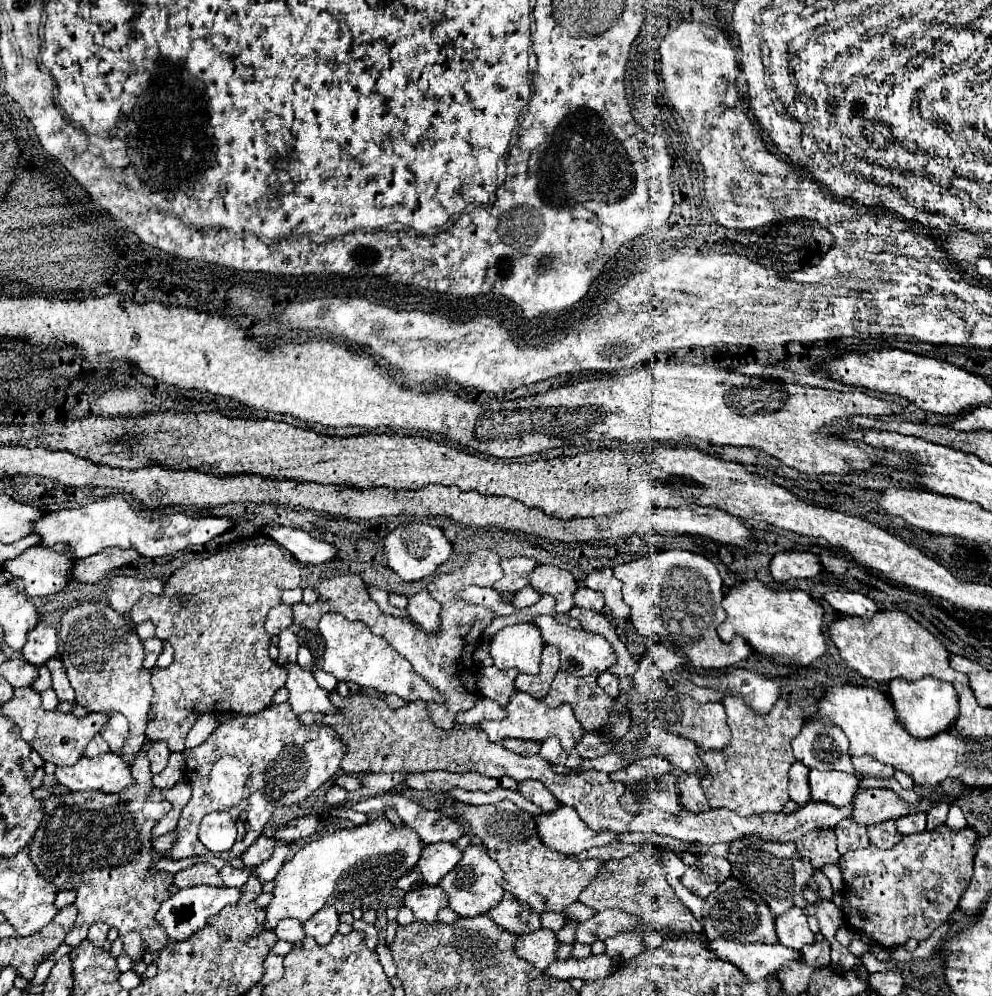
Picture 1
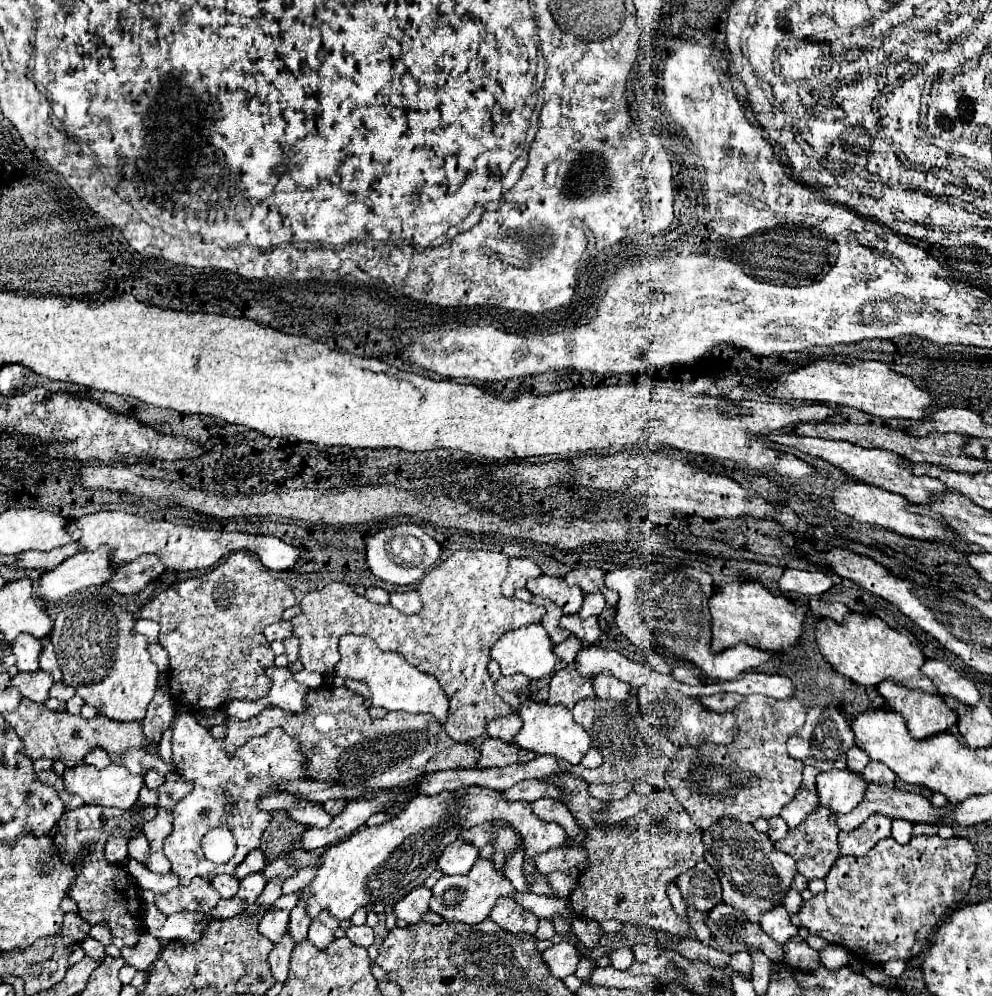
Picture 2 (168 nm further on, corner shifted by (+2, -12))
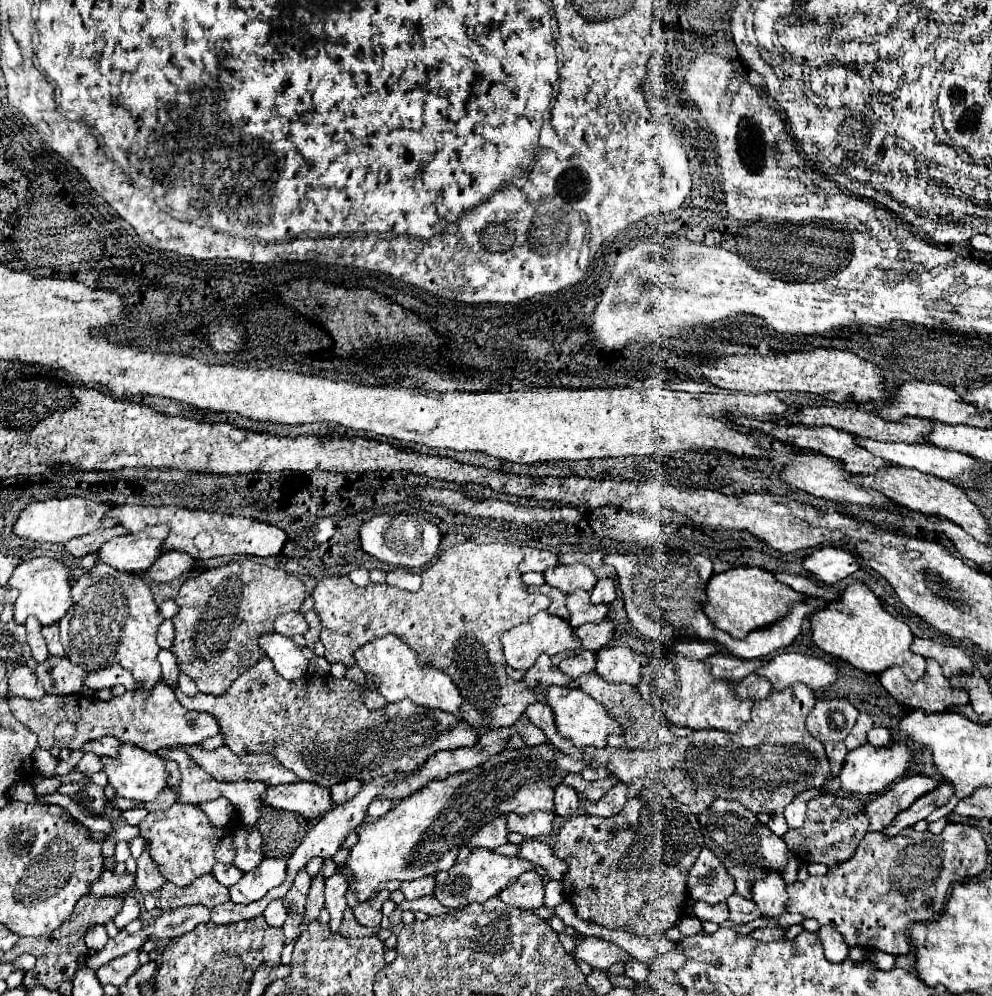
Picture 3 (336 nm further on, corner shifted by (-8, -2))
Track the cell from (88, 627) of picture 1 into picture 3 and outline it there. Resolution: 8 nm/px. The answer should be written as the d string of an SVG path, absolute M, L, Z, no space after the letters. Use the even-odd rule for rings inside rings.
M100 562L74 582L72 600L74 604L58 622L68 660L74 664L90 664L88 670L120 664L132 672L138 690L152 692L162 680L160 662L156 660L160 652L156 632L164 618L158 612L148 584L138 574L118 572Z

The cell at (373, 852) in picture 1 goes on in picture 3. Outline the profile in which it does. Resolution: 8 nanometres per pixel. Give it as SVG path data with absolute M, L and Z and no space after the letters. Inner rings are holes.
M542 744L534 748L524 748L520 752L504 750L502 754L492 756L486 764L478 768L450 774L446 780L430 782L426 788L404 798L396 808L392 808L382 818L370 820L358 828L358 842L352 846L344 862L344 868L350 870L350 874L346 876L350 890L356 894L358 902L366 902L386 882L416 880L428 874L436 874L440 870L448 870L454 864L458 850L468 842L468 838L490 820L506 812L516 812L520 816L526 816L536 810L552 812L554 788L562 782L562 776L566 776L566 772L558 770L558 766L554 764L552 744Z

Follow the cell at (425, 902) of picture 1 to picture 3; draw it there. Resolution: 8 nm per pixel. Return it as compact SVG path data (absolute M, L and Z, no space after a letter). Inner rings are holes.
M424 876L406 884L400 884L400 892L404 894L406 900L416 900L424 896L432 896L434 892L434 876Z

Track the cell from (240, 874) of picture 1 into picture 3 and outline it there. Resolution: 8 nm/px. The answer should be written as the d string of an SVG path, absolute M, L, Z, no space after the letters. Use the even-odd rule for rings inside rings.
M216 864L214 870L212 870L212 876L224 884L224 886L234 886L238 884L240 876L242 876L242 870L238 870L236 866L226 866L226 864Z

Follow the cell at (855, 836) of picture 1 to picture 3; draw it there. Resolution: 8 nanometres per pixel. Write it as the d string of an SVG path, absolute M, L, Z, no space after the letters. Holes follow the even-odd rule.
M912 774L898 782L894 782L886 792L878 794L868 806L866 806L866 818L870 830L884 830L888 824L892 824L894 816L908 806L912 806L914 800L934 790L938 782L934 778Z

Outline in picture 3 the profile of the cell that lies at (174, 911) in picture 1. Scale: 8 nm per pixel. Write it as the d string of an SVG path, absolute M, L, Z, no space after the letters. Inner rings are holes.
M264 858L258 868L244 874L234 888L230 888L230 898L234 904L250 904L260 900L270 888L284 882L286 860L284 858Z

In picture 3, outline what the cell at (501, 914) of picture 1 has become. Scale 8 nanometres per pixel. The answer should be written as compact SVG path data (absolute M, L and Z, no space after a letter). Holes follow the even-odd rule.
M528 870L516 880L516 884L512 884L502 894L498 894L498 898L504 904L510 904L514 908L522 908L522 910L534 912L534 910L544 906L542 878L534 870Z

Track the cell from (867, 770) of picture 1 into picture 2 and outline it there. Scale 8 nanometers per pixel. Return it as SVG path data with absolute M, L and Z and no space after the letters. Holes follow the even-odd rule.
M852 746L848 752L846 752L846 764L856 770L856 772L862 772L864 766L868 764L868 754L860 748L860 746Z

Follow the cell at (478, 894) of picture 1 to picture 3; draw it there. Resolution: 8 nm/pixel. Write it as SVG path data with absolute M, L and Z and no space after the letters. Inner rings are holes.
M480 848L480 850L472 852L464 862L454 864L450 870L436 874L434 896L448 908L464 908L474 902L482 904L488 898L498 896L504 888L512 886L518 880L518 876L526 870L532 870L532 866L534 864L530 864L524 858L504 858L504 856L494 854L492 850Z

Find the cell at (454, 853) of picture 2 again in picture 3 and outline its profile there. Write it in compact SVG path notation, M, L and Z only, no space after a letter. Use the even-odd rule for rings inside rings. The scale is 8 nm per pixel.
M496 818L492 820L490 824L486 824L482 830L478 830L470 842L468 842L468 848L474 852L478 848L488 848L488 850L494 850L496 846L500 844L506 844L506 818Z

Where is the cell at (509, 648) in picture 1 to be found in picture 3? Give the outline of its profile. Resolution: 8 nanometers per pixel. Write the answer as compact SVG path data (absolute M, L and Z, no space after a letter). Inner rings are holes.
M546 610L538 612L536 616L532 616L526 624L510 628L508 632L502 634L500 640L502 640L502 646L504 646L506 664L512 666L512 668L516 668L516 670L528 670L540 654L554 656L558 652L580 648L580 640L574 638L570 624L566 620L562 620L562 618L558 618L558 616L548 614Z

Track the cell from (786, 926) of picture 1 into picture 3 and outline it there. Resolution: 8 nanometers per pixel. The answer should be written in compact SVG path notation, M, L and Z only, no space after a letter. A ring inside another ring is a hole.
M770 872L766 880L754 880L752 894L756 906L762 910L764 916L778 918L786 914L786 884L778 872Z

